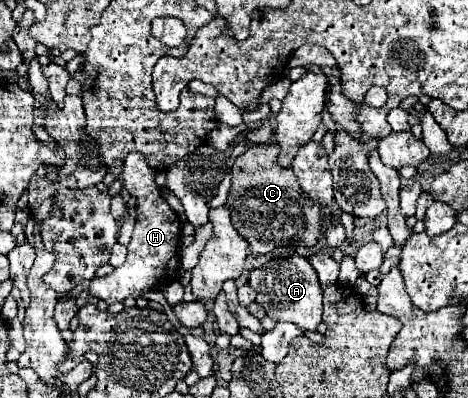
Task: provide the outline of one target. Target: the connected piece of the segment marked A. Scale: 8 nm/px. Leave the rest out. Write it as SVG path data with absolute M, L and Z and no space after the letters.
M302 255L282 257L278 261L270 261L250 273L250 287L258 293L256 303L264 307L266 315L272 321L290 321L300 329L316 331L322 321L322 287L318 283L318 275L314 267Z

